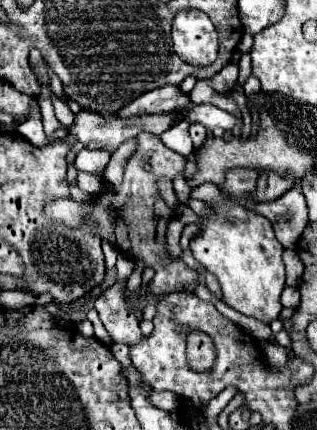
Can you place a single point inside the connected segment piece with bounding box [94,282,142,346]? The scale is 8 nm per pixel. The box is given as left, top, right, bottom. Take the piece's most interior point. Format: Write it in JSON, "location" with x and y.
{"location":[120,322]}

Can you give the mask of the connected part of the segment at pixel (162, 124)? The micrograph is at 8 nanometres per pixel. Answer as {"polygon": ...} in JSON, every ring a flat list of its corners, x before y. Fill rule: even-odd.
{"polygon":[[82,110,74,114,74,124,68,134,74,136,84,148,100,148,114,152,122,142,132,140,138,132,162,134,172,124,172,116,144,116,144,118,100,118]]}

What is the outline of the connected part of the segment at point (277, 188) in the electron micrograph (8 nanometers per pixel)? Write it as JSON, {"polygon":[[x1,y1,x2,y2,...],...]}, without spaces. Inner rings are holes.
{"polygon":[[260,174,258,188,256,188,256,200,258,202,272,202,280,198,284,192,292,188,292,182,288,178,276,178,276,174]]}

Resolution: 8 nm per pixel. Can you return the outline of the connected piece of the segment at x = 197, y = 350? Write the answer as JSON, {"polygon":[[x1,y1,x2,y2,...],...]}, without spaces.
{"polygon":[[190,330,186,334,186,358,190,370,212,372,216,362,216,346,212,338,200,330]]}

